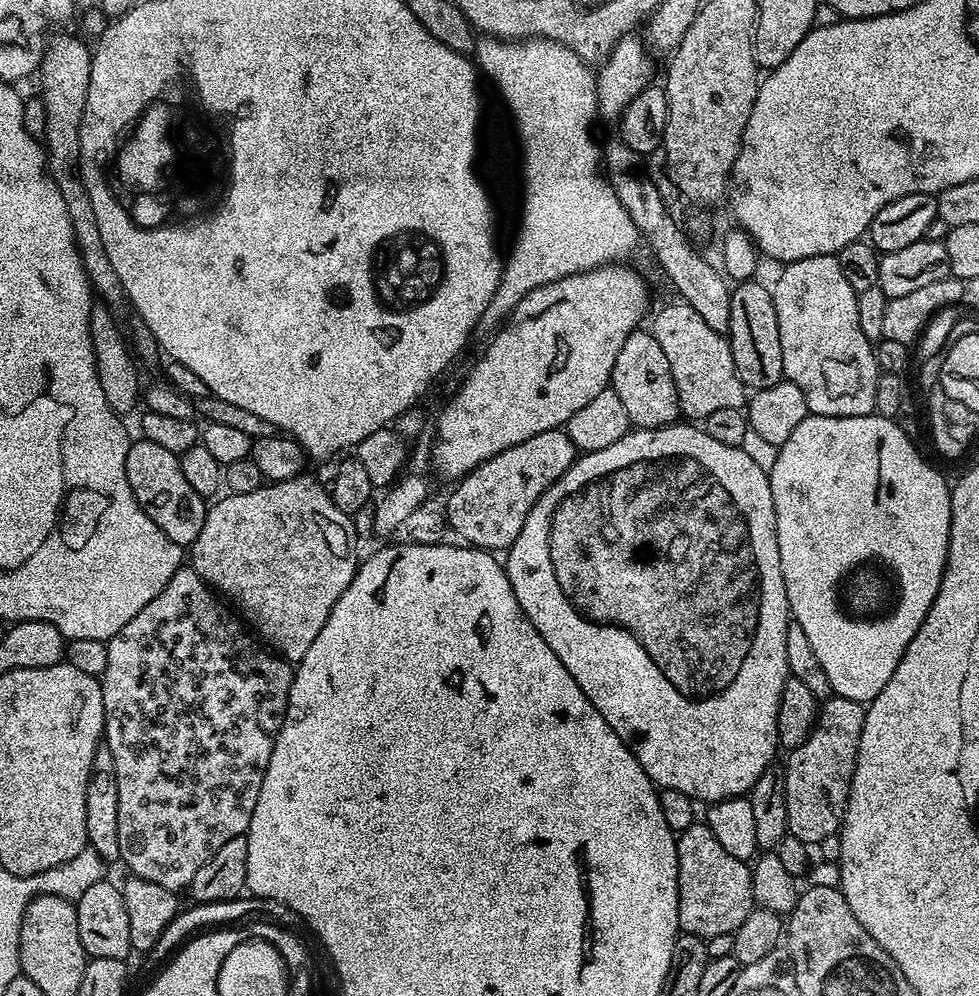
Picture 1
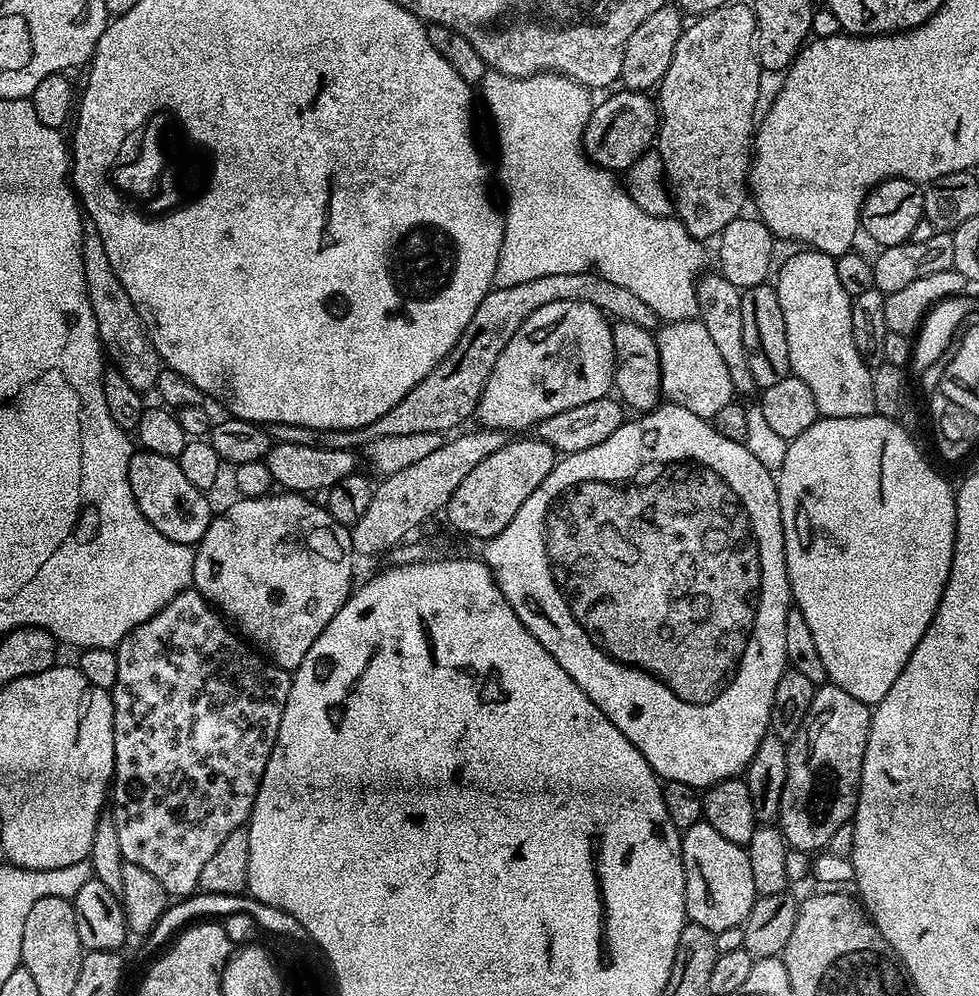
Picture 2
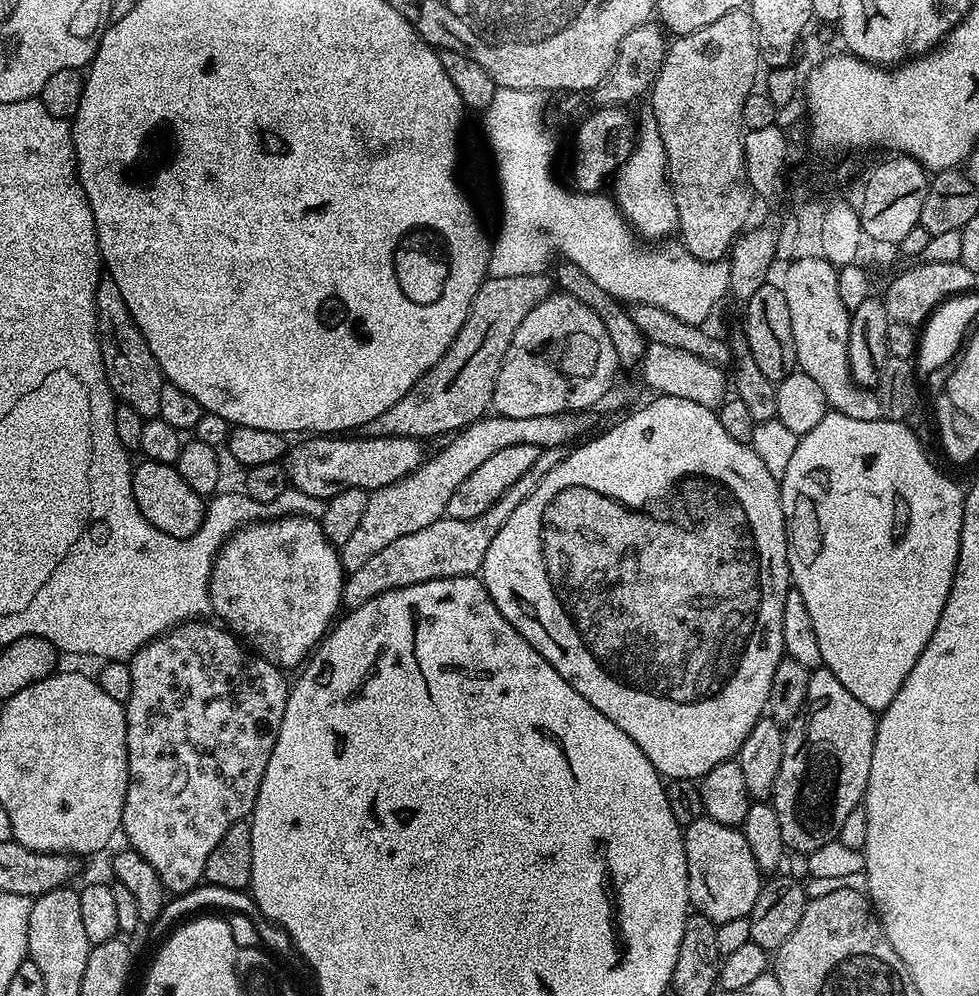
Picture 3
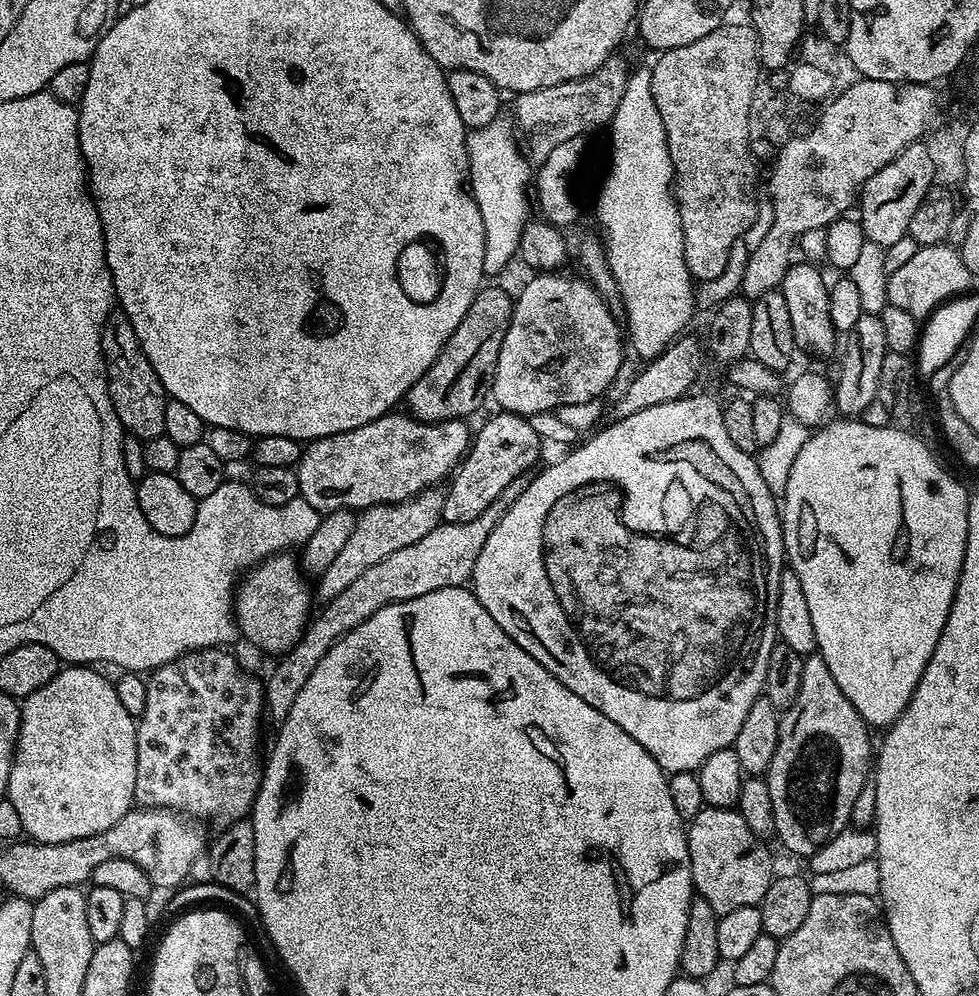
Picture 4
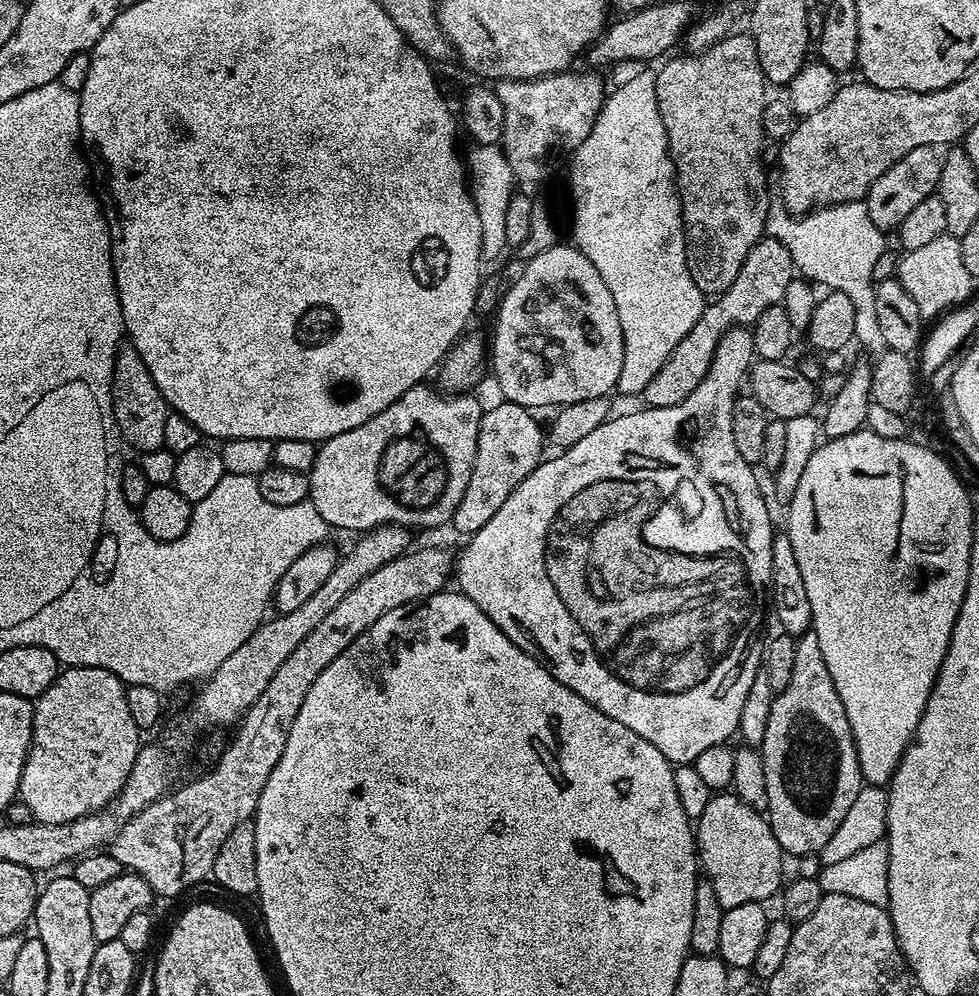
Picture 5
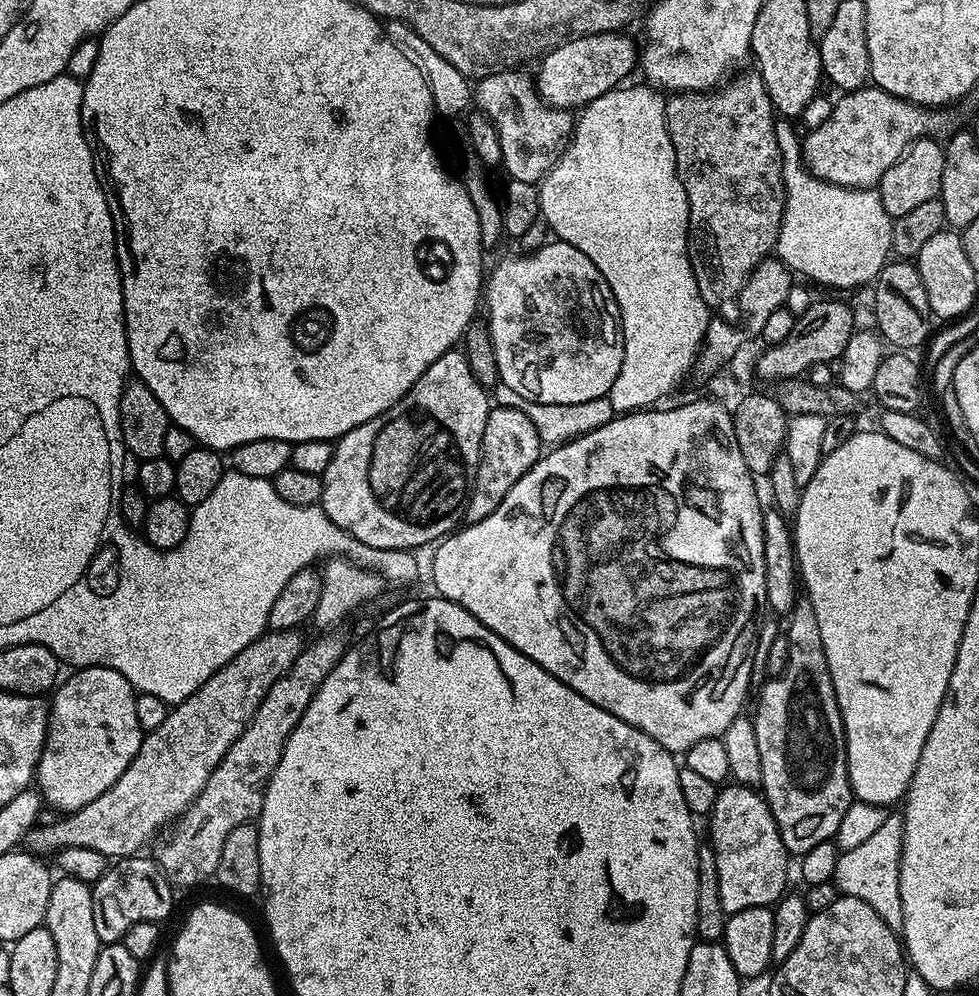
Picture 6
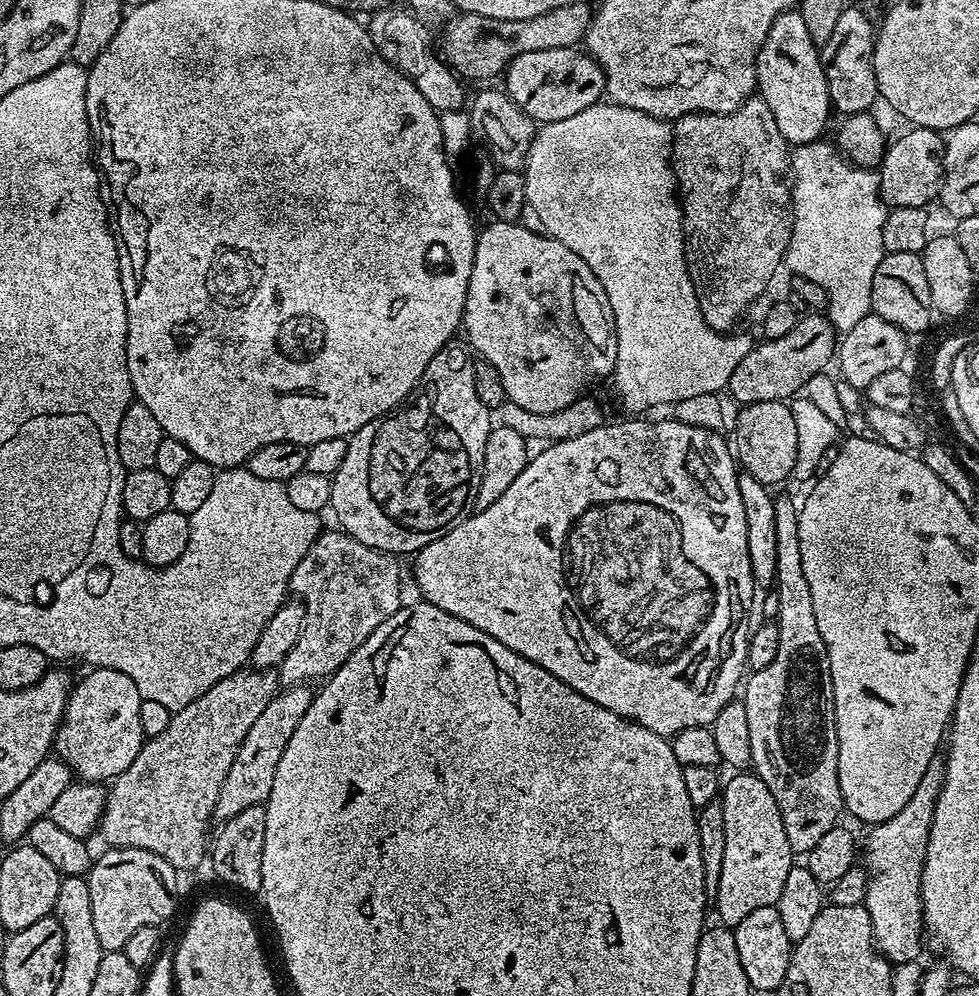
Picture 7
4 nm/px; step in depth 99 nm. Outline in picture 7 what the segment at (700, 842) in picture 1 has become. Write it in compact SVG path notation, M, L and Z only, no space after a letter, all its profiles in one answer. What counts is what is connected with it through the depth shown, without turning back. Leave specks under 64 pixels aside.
M740 770L725 779L718 797L722 806L722 819L726 826L726 851L722 857L722 874L718 878L718 890L714 897L719 923L735 926L762 906L775 906L778 894L786 882L786 874L794 866L794 853L786 838L786 826L770 794L770 786L762 778L748 770Z

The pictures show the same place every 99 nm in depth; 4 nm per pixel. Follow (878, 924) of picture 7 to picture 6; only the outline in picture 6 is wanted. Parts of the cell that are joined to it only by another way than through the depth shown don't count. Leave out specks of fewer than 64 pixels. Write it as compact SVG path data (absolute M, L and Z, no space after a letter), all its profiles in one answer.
M889 813L880 828L863 844L841 851L832 882L841 895L861 898L894 930L904 925L900 888L901 848L904 845L903 817Z

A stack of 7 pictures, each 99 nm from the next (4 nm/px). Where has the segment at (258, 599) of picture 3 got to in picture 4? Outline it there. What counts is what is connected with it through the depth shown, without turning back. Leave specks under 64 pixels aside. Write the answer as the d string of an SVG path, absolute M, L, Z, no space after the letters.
M292 554L270 556L255 565L239 581L234 593L234 611L239 635L245 636L254 647L261 648L264 652L283 654L290 651L300 641L300 636L308 627L314 612L314 592L313 589L312 592L308 589L303 575L305 576L305 573L297 557L295 560Z

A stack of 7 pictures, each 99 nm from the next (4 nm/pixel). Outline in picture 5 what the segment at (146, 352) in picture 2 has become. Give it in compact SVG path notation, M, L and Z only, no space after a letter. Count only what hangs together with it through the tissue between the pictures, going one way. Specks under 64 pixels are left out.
M131 346L117 347L112 375L112 413L120 427L121 441L127 447L129 444L137 448L140 454L164 447L162 430L169 411L162 390L158 390L158 382L150 378L150 370L146 370L146 362L142 362L138 350Z

